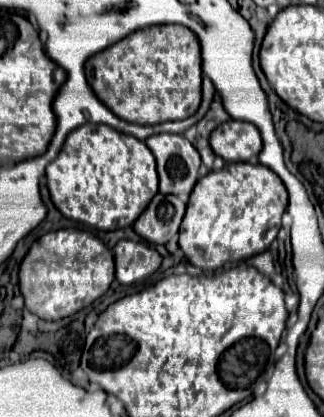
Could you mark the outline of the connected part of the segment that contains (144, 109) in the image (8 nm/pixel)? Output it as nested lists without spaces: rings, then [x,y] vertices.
[[[179,24],[137,30],[85,62],[85,76],[97,98],[121,120],[161,124],[193,116],[201,102],[201,48],[197,36]]]

